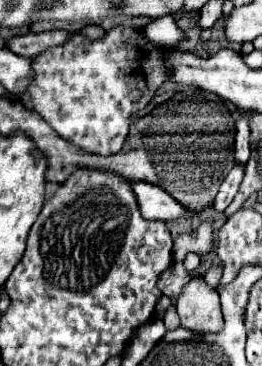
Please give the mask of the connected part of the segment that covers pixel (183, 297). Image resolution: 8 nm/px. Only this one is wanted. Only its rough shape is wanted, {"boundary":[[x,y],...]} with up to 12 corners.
{"boundary":[[192,279],[176,301],[184,329],[224,327],[218,291]]}

